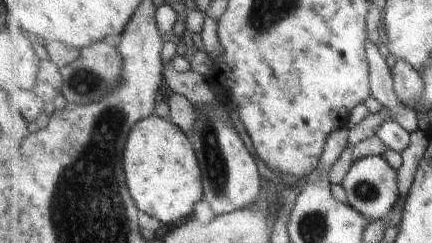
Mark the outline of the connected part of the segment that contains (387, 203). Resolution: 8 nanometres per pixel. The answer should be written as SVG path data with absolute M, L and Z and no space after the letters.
M369 156L352 164L346 175L343 185L346 188L349 203L359 210L371 222L378 219L387 220L391 211L401 201L400 170L395 169L390 161L383 156Z

